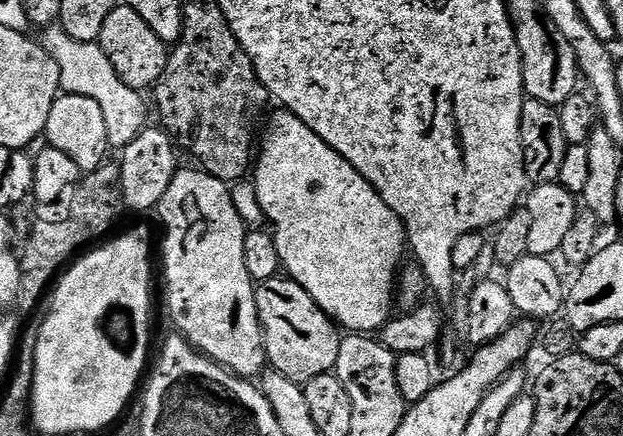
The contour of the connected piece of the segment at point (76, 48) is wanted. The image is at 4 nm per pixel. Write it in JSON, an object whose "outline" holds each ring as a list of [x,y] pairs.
{"outline":[[[53,25],[45,28],[44,46],[46,52],[56,61],[60,69],[60,88],[67,95],[79,95],[80,97],[92,97],[96,105],[104,113],[104,129],[108,129],[107,144],[116,151],[127,147],[140,132],[144,131],[149,120],[146,113],[146,103],[143,92],[134,91],[116,73],[112,61],[104,53],[102,44],[85,43],[68,37],[68,33],[61,26]]]}

